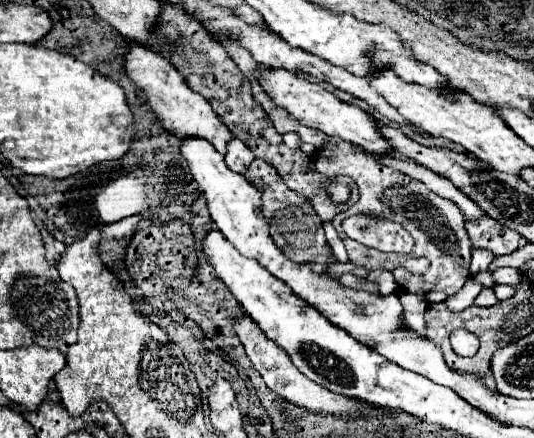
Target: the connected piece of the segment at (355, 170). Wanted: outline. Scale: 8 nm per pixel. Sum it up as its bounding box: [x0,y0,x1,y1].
[314,138,470,294]

